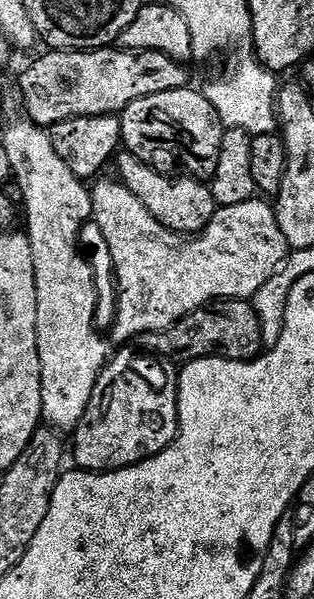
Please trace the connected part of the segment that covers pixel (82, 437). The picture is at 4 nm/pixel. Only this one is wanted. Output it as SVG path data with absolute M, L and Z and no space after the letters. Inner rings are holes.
M123 346L118 349L119 353L110 357L109 363L99 376L97 386L93 390L93 398L89 398L89 406L85 406L85 414L81 422L73 429L75 436L75 460L80 469L85 472L113 472L116 468L128 468L131 464L140 464L143 460L149 459L150 456L156 456L158 452L164 452L179 435L179 381L177 379L176 369L169 366L168 361L162 356L157 356L153 352L140 350L135 346Z

